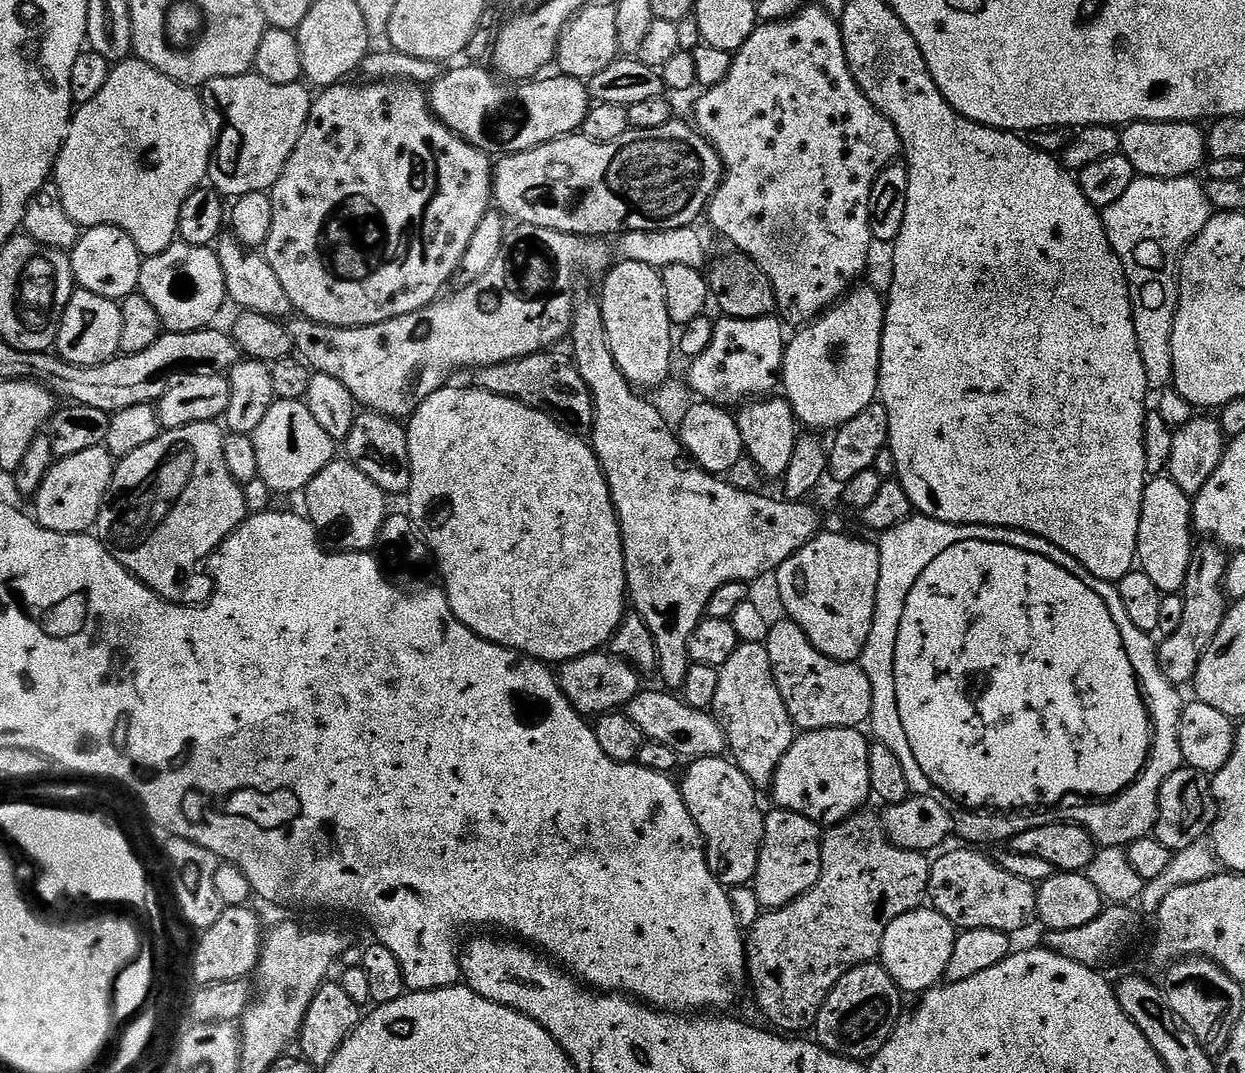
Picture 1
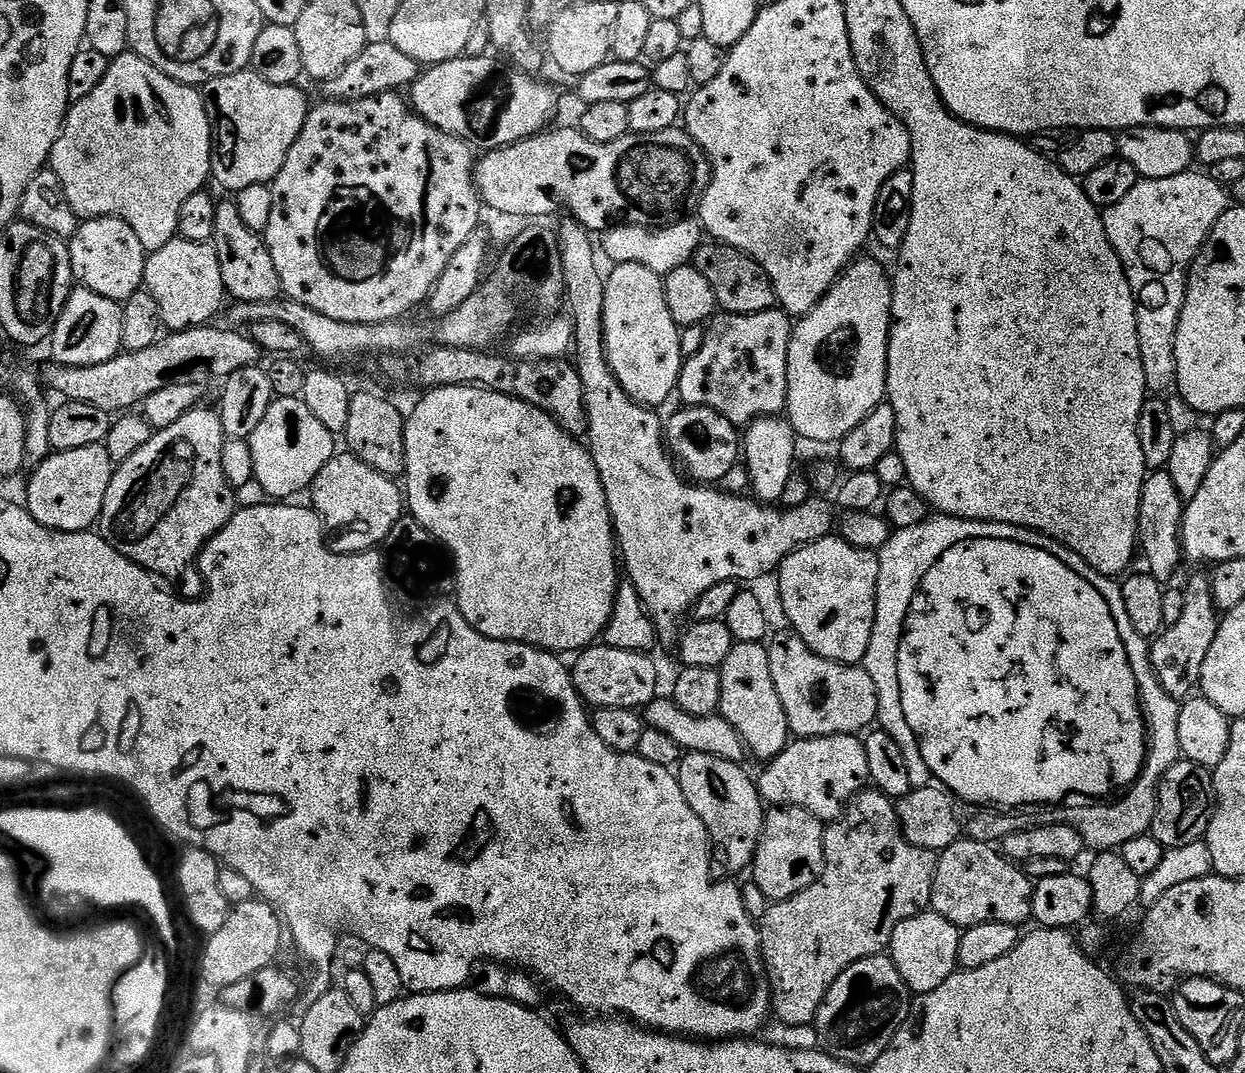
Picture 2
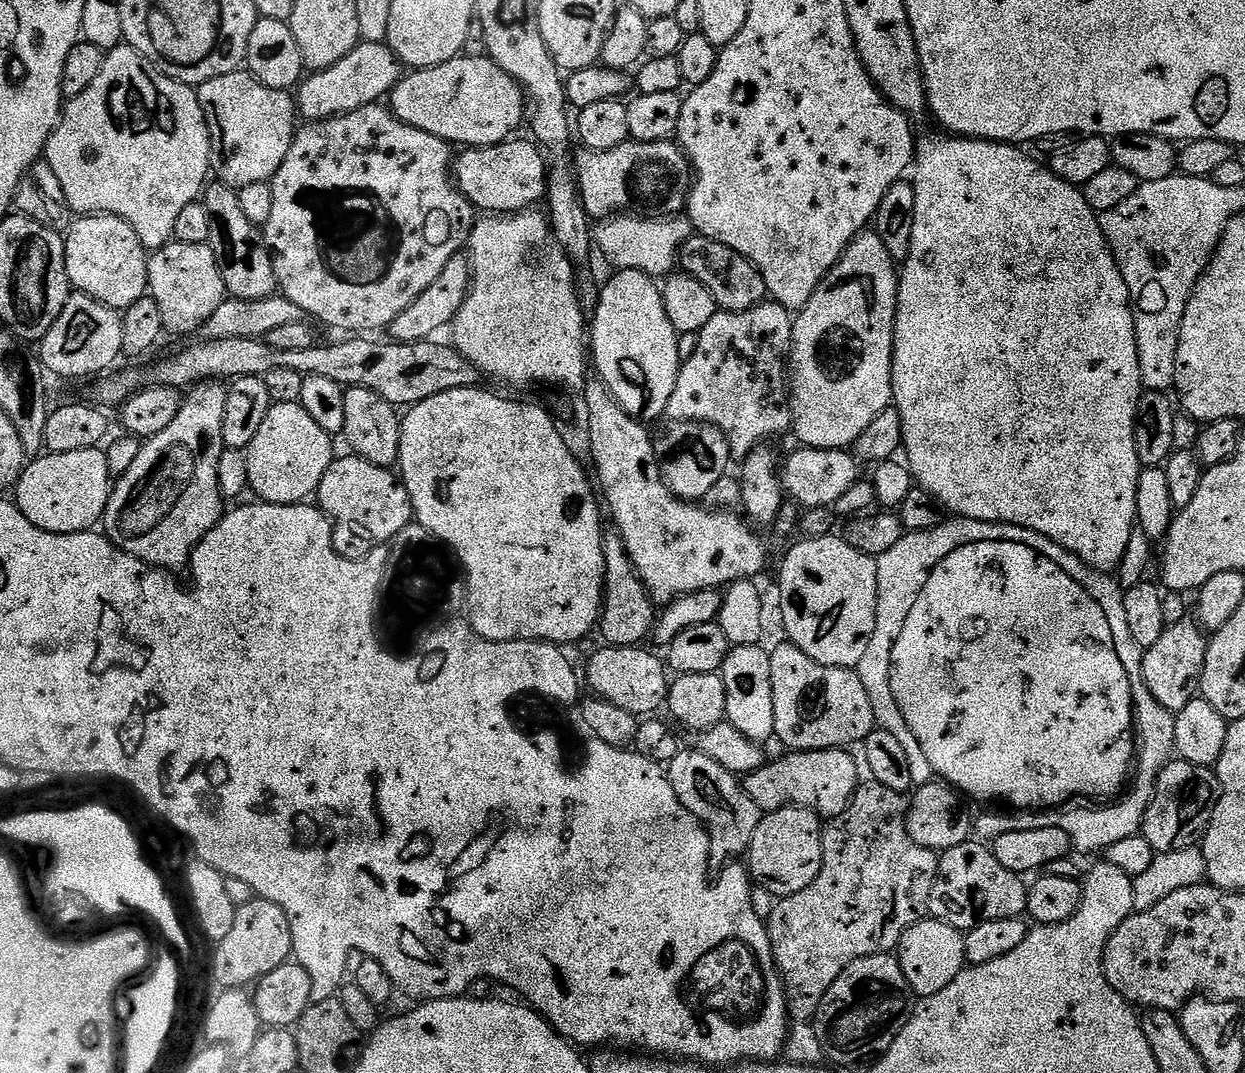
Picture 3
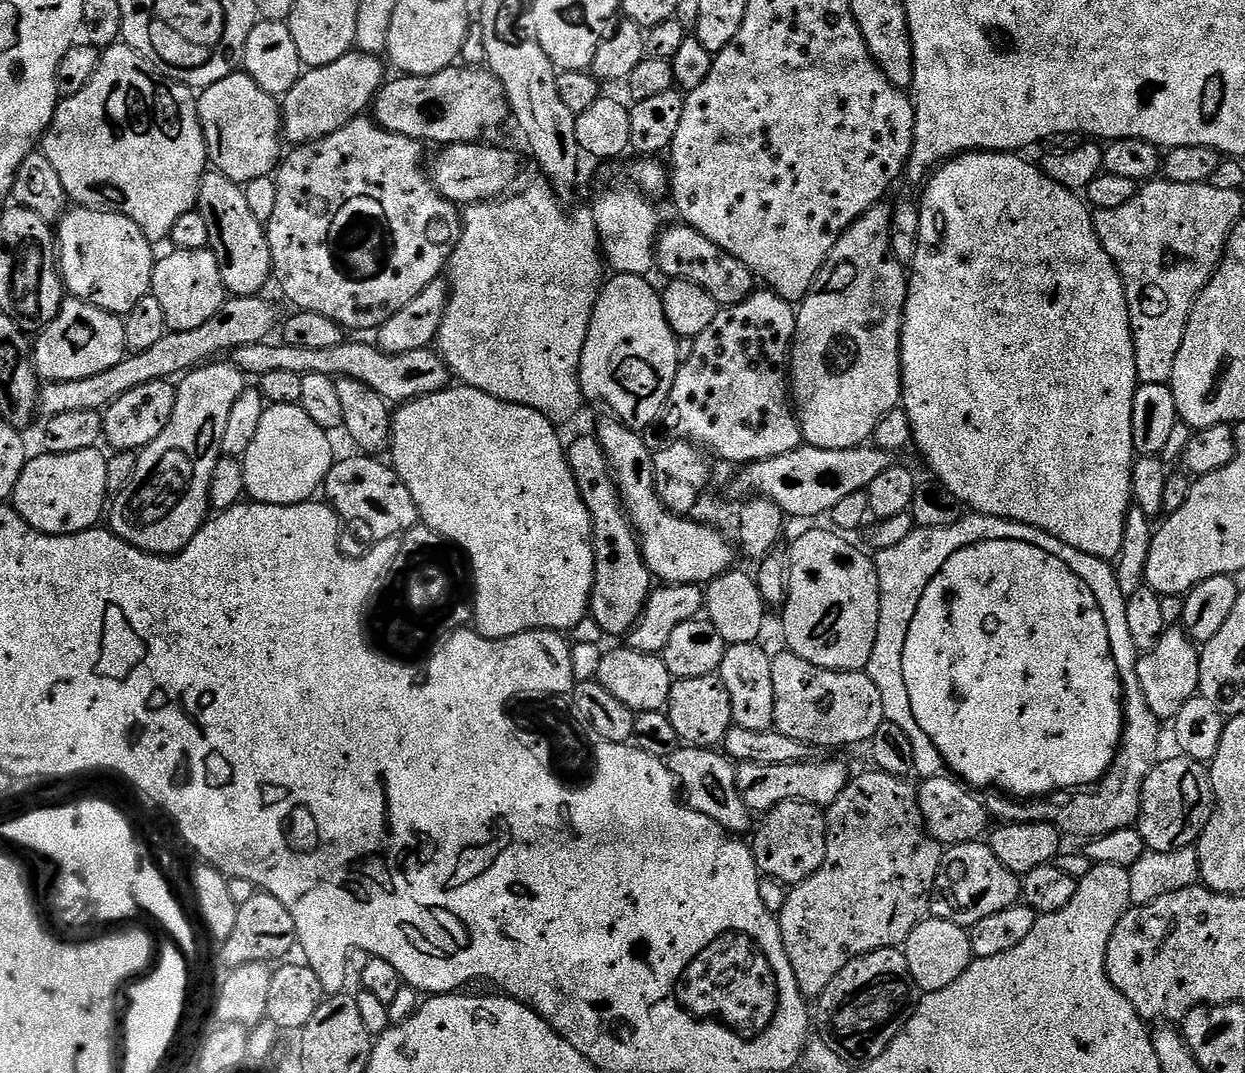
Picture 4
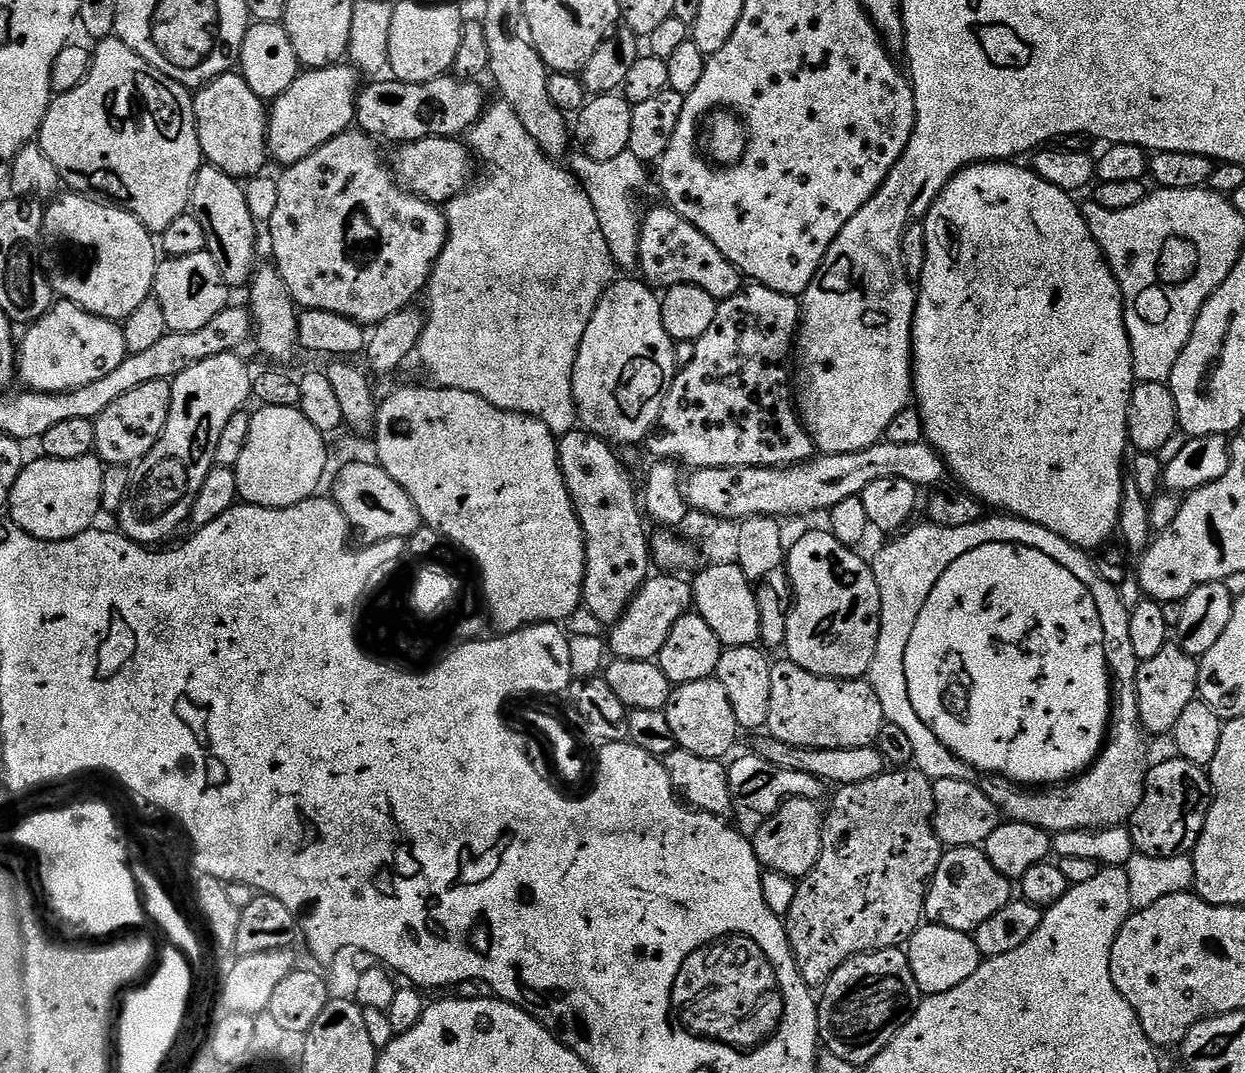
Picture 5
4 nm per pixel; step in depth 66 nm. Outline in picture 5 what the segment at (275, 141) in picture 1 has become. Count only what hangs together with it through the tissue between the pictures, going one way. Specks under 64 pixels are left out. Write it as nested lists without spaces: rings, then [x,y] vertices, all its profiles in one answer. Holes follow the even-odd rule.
[[[235,71],[217,76],[208,81],[195,93],[194,114],[196,115],[196,129],[200,139],[200,150],[203,159],[214,165],[218,170],[237,178],[251,178],[265,171],[264,163],[269,163],[268,154],[268,114],[269,109],[265,101],[261,100],[254,90],[244,81],[243,76]]]

